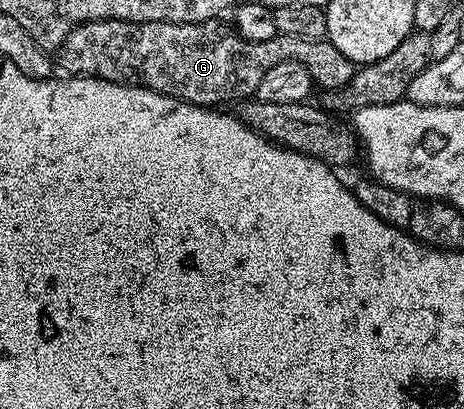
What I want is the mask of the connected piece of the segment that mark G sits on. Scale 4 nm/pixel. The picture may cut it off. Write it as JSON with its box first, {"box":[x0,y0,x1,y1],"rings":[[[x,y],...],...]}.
{"box":[58,20,357,106],"rings":[[[91,20],[70,30],[58,50],[58,64],[73,76],[93,76],[106,82],[126,84],[129,88],[149,88],[201,106],[228,106],[224,104],[231,100],[243,102],[255,97],[258,82],[262,82],[266,70],[278,66],[278,62],[298,62],[306,66],[313,85],[320,90],[346,86],[356,73],[357,65],[326,38],[308,40],[304,36],[278,34],[266,42],[250,42],[227,23],[220,23],[224,22],[135,24],[125,20]]]}

